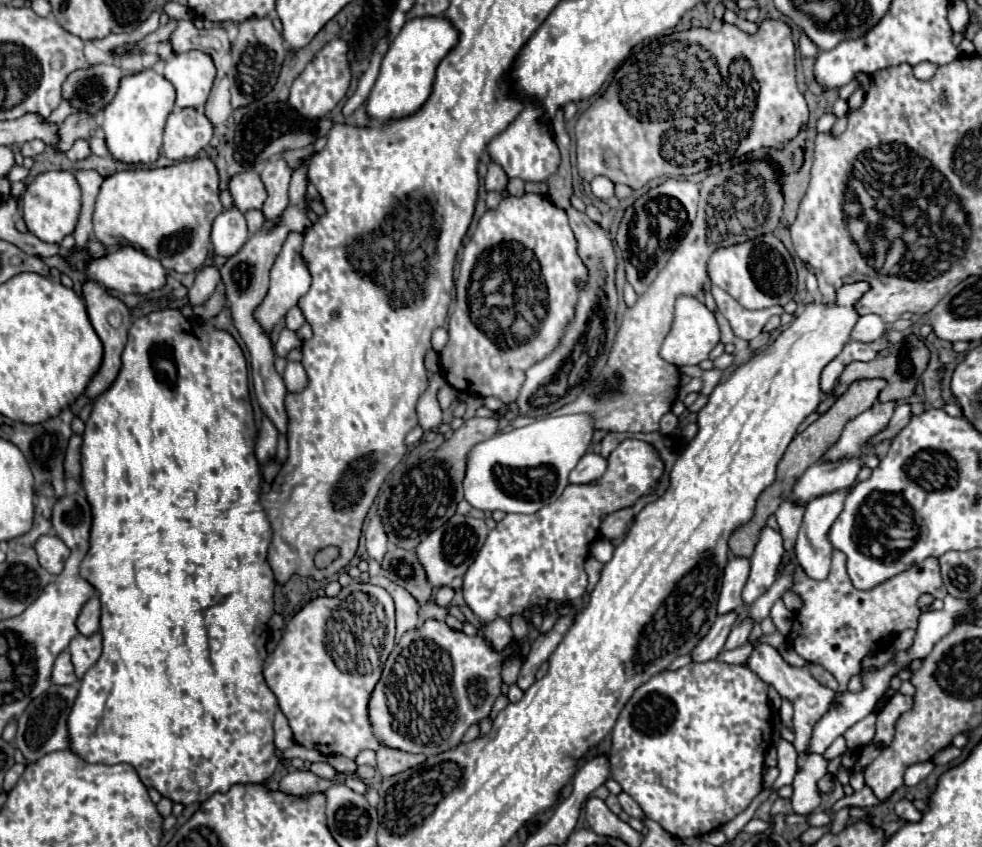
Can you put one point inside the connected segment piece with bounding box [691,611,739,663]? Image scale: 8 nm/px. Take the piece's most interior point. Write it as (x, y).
(714, 640)

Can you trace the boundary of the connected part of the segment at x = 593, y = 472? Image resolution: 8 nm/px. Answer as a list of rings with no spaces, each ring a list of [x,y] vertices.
[[[587,453],[579,459],[577,467],[571,471],[569,475],[569,483],[571,485],[585,485],[585,483],[593,483],[597,479],[603,477],[607,469],[607,461],[601,455],[595,453]]]

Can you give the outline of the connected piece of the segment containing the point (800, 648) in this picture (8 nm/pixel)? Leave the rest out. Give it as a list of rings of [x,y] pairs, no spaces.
[[[833,553],[831,573],[823,581],[813,581],[799,565],[795,565],[791,591],[803,599],[803,609],[797,613],[795,625],[789,633],[789,643],[803,659],[823,665],[837,679],[838,691],[843,692],[847,690],[849,677],[855,677],[861,672],[861,659],[867,653],[877,651],[879,643],[893,639],[903,629],[917,627],[921,615],[917,597],[921,593],[931,593],[937,599],[943,599],[947,589],[941,581],[939,561],[929,557],[921,565],[913,565],[913,569],[907,569],[905,573],[899,573],[881,585],[869,591],[861,591],[853,587],[845,565],[837,563],[837,555],[845,553]]]

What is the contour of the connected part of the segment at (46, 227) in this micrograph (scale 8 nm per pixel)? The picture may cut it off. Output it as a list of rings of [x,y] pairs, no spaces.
[[[69,171],[39,173],[23,193],[23,219],[27,229],[45,243],[61,243],[65,235],[73,233],[81,211],[81,189]]]

